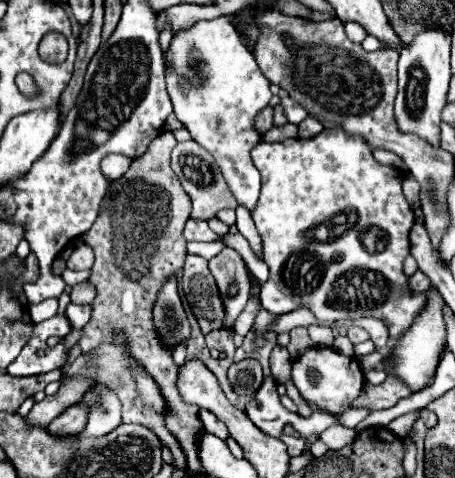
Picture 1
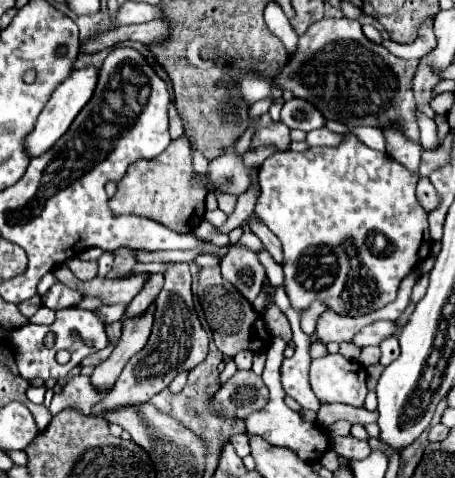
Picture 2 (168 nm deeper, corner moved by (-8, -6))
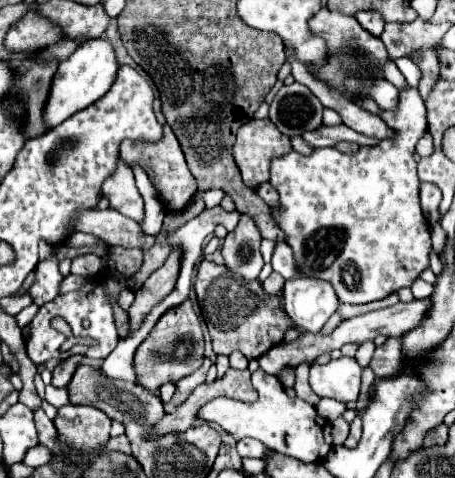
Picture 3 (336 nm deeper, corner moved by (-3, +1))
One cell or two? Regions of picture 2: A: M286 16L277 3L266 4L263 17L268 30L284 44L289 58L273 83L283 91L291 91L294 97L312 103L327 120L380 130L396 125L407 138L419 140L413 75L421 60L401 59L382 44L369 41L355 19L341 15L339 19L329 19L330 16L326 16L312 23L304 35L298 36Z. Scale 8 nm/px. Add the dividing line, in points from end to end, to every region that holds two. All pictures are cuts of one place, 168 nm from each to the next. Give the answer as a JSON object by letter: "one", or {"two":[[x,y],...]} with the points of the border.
{"A":{"two":[[299,36],[295,54],[289,60]]}}

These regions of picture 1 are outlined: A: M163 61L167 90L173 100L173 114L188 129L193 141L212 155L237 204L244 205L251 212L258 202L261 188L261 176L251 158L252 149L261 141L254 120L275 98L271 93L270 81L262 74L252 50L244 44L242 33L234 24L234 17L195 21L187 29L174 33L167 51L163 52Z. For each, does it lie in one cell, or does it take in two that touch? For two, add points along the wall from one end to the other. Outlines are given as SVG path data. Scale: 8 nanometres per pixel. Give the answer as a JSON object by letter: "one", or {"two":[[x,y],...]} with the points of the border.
{"A":"one"}

